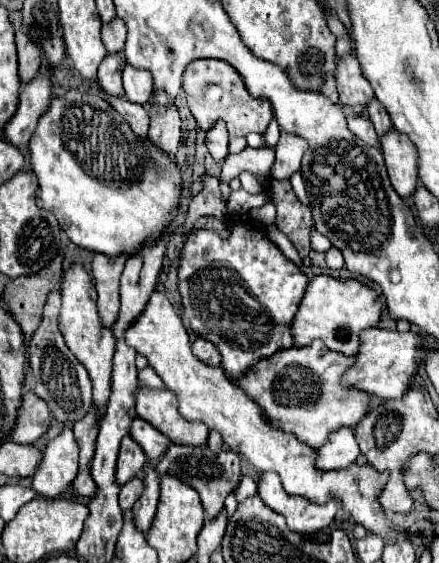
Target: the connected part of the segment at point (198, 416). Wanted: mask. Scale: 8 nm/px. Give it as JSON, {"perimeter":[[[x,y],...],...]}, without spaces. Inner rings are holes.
{"perimeter":[[[152,292],[150,302],[144,310],[144,314],[126,330],[126,342],[128,346],[136,348],[140,354],[148,358],[148,364],[156,370],[156,374],[164,380],[164,386],[172,390],[178,396],[178,412],[186,420],[200,420],[210,430],[218,430],[224,438],[224,442],[234,450],[242,452],[248,462],[260,470],[260,472],[276,472],[282,480],[282,486],[288,494],[304,496],[308,500],[314,500],[316,504],[324,504],[330,496],[342,500],[344,508],[352,514],[354,522],[362,524],[366,530],[382,536],[384,540],[398,542],[402,538],[416,540],[414,534],[408,530],[396,528],[390,524],[386,514],[382,512],[378,504],[378,492],[382,490],[382,484],[386,484],[386,474],[376,472],[370,466],[356,466],[352,464],[348,470],[330,470],[320,472],[314,468],[316,450],[302,444],[294,434],[286,434],[282,430],[276,430],[264,420],[262,410],[238,388],[220,366],[208,366],[198,360],[190,350],[190,336],[180,320],[180,316],[174,312],[172,304],[162,292]]]}

